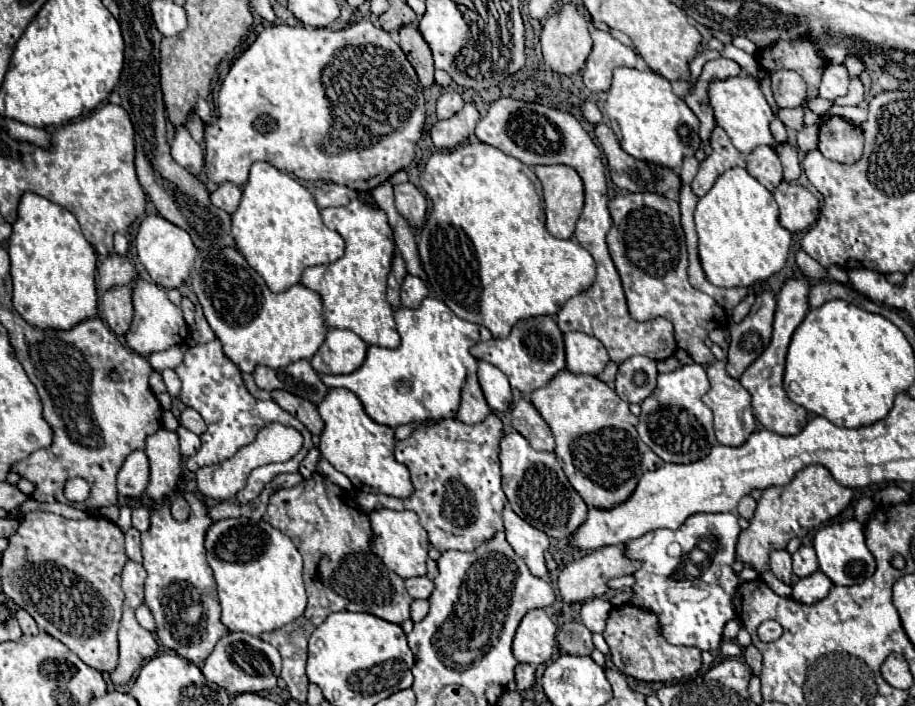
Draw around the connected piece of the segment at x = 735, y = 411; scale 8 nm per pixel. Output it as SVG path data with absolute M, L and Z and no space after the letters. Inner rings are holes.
M727 358L721 361L713 361L711 365L705 365L705 373L709 377L709 391L703 395L703 403L713 411L715 417L715 437L721 445L729 445L729 447L739 447L747 441L747 437L757 429L757 421L753 417L751 411L751 395L747 393L747 389L733 377L729 377L726 371Z

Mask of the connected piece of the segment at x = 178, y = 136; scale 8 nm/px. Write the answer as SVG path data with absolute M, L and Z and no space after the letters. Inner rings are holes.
M185 125L175 127L175 135L171 141L171 155L179 165L183 165L193 175L199 175L203 171L203 149L191 137Z

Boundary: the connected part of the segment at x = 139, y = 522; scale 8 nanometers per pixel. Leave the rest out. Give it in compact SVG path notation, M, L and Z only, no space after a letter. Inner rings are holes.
M135 507L131 509L131 521L133 521L133 527L137 531L147 531L149 529L149 511L143 509L143 507Z

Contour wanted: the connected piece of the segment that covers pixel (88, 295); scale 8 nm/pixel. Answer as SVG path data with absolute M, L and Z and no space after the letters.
M25 193L7 251L11 257L13 307L29 325L37 329L71 329L97 315L97 257L67 209L35 193Z

